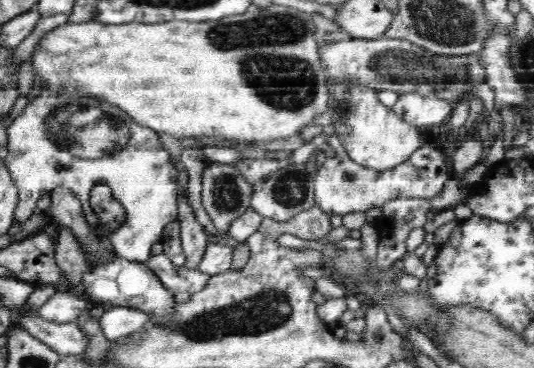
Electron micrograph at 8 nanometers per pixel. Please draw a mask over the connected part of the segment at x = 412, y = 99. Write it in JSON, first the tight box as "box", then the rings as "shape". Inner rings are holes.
{"box":[392,92,453,126],"shape":[[[415,92],[401,94],[392,107],[401,119],[418,126],[437,125],[446,122],[453,105],[433,96],[421,96]]]}

